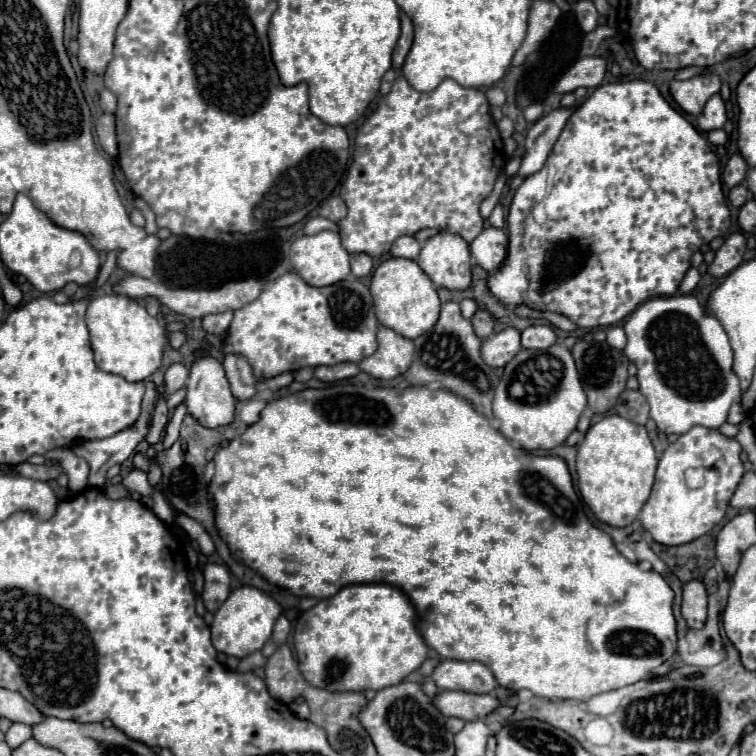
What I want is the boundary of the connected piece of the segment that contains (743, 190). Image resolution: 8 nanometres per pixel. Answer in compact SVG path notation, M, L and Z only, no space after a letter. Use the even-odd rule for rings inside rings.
M740 184L740 186L734 186L734 188L730 190L728 198L730 198L730 202L732 202L736 208L740 208L740 206L750 198L750 192L748 192L748 188L746 188L744 184Z

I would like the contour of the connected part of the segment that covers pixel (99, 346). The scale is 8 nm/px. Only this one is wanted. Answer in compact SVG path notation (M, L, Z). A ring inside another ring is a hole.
M118 294L98 296L88 304L86 326L96 364L102 372L118 374L128 382L136 382L150 378L158 370L166 346L166 330L162 322L150 316L138 300Z

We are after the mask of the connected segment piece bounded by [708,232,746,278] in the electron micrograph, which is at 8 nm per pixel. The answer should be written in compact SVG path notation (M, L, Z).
M734 232L726 238L726 242L720 246L720 250L716 252L714 262L710 264L708 272L716 278L730 274L736 266L742 264L746 252L746 238L742 236L742 232Z

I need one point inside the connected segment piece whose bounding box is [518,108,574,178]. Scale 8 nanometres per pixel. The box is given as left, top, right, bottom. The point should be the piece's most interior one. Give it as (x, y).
(541, 137)

